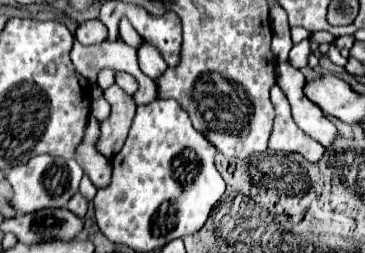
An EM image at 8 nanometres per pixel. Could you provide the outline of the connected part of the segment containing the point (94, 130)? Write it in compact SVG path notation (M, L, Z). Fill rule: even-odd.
M89 116L83 142L77 146L75 160L81 164L81 168L91 178L91 182L97 188L101 188L107 186L111 180L111 162L95 150L95 142L99 142L99 120L95 116Z

